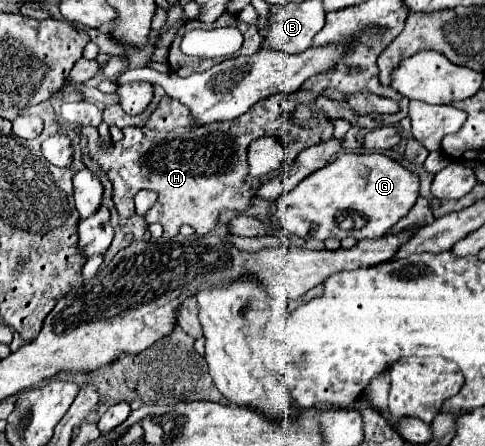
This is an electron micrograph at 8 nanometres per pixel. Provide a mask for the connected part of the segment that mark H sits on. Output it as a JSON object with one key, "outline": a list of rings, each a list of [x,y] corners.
{"outline":[[[311,92],[275,94],[251,106],[251,112],[245,112],[239,120],[195,128],[195,122],[191,120],[187,108],[165,96],[143,128],[126,127],[123,130],[123,140],[111,144],[105,150],[97,128],[85,126],[81,134],[89,140],[91,158],[97,160],[101,170],[113,182],[113,202],[121,216],[133,216],[133,196],[139,190],[155,190],[158,194],[157,201],[145,215],[149,224],[161,222],[165,228],[165,238],[175,238],[183,224],[189,224],[199,236],[203,236],[211,230],[215,214],[223,210],[245,210],[251,204],[259,182],[271,178],[271,174],[267,178],[249,176],[247,150],[253,140],[261,136],[277,136],[287,148],[289,162],[303,148],[333,138],[333,126],[323,118],[319,118],[319,128],[313,130],[303,130],[295,124],[287,124],[283,114],[293,112],[299,102],[311,104]]]}

